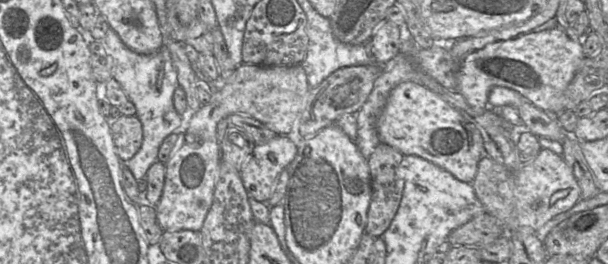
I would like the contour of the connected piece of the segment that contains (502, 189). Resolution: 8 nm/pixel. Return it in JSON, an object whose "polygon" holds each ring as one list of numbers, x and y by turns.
{"polygon":[[541,149,533,161,523,164,516,171,511,171,490,157,483,156,478,163,477,173,471,185,485,212,495,216,504,225,506,233,509,229,519,226,529,226,539,231,554,216,571,209,581,200,581,189,571,168,562,156,549,149]]}

